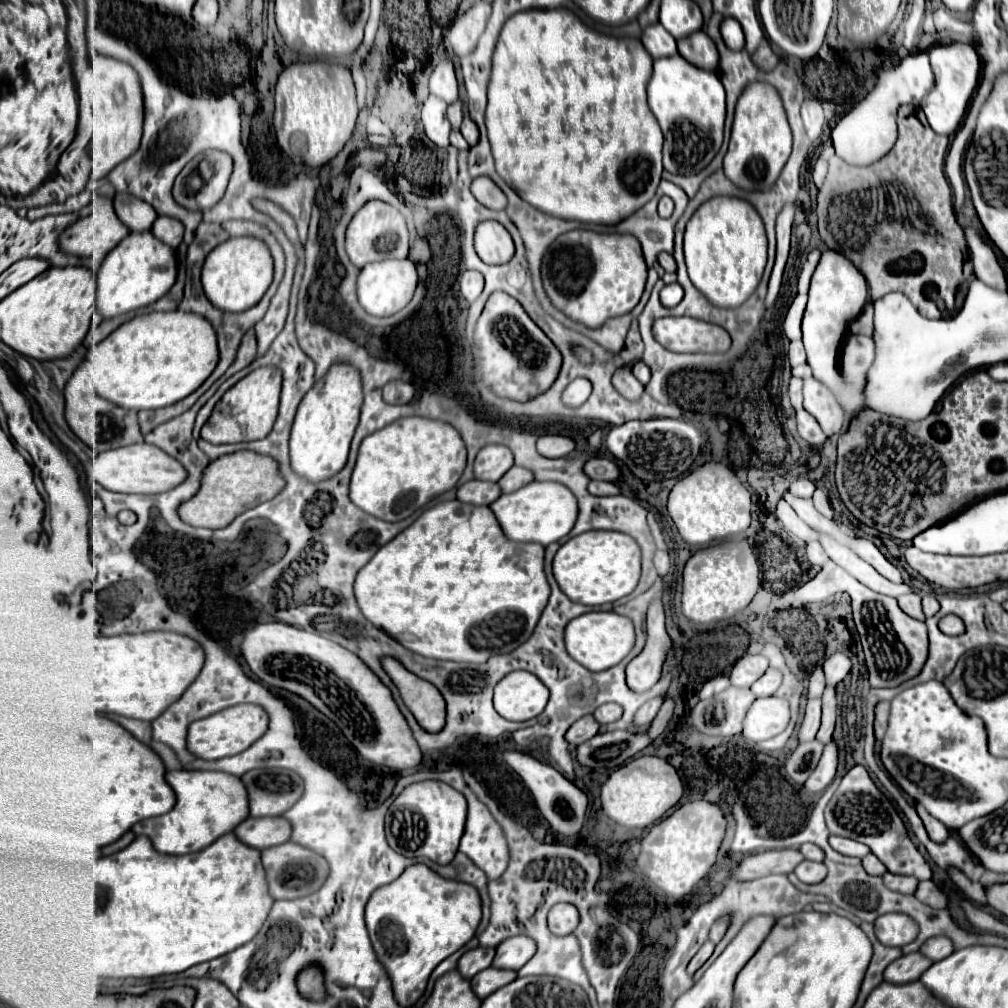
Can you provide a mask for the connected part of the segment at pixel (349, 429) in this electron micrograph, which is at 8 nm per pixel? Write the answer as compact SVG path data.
M334 363L326 377L314 383L314 387L298 405L290 435L290 461L298 475L304 475L308 481L322 481L346 465L350 441L360 417L362 399L364 393L360 373L350 363Z

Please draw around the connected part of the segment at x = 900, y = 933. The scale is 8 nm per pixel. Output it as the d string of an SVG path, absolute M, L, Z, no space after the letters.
M886 913L878 917L874 931L882 945L904 947L918 937L918 923L906 913Z

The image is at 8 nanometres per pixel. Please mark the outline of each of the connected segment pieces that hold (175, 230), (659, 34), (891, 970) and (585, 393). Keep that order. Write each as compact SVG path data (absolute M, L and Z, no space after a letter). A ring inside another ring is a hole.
M158 217L152 225L152 233L170 247L178 247L184 237L184 225L174 217Z
M648 25L644 31L642 31L642 43L644 47L648 49L648 53L654 57L654 59L660 59L660 57L670 57L670 55L676 55L676 39L660 25Z
M922 953L902 955L896 961L892 961L892 965L888 965L888 969L884 971L884 981L888 981L888 983L910 983L910 981L918 981L920 975L930 965L932 965L932 961L928 957L924 957Z
M582 377L580 379L574 379L566 387L566 391L562 395L562 401L566 405L570 405L570 407L580 407L590 397L590 391L592 391L592 385L590 385L588 379L582 379Z

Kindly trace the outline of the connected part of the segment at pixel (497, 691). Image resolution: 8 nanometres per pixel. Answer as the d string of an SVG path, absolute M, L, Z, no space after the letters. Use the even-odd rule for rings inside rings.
M512 671L494 687L494 709L510 721L538 717L548 703L548 689L530 671Z

